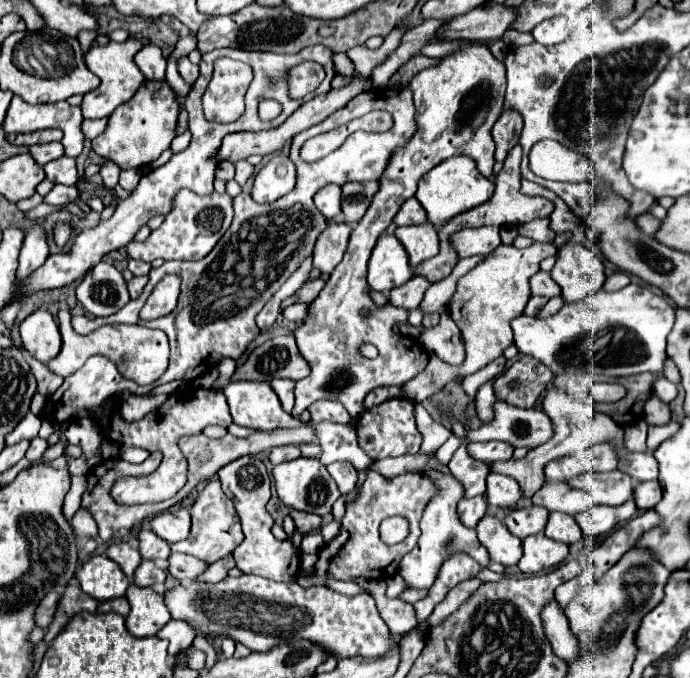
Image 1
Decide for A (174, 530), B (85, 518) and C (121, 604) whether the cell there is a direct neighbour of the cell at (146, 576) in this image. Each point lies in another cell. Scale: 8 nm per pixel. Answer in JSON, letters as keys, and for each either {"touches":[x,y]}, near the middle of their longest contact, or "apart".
{"A":"apart","B":"apart","C":"apart"}

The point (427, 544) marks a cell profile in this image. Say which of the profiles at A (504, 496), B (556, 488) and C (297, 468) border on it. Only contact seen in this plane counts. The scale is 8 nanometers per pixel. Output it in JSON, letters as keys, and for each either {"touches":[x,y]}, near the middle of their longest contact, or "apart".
{"A":"apart","B":"apart","C":"apart"}

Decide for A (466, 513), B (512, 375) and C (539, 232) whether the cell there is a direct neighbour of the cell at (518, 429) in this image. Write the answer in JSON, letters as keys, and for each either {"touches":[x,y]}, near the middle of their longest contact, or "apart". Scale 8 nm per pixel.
{"A":"apart","B":{"touches":[514,405]},"C":"apart"}

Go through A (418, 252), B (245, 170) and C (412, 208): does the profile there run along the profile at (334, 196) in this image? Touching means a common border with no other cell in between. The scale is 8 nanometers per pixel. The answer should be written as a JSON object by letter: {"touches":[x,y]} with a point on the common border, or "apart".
{"A":"apart","B":"apart","C":"apart"}

